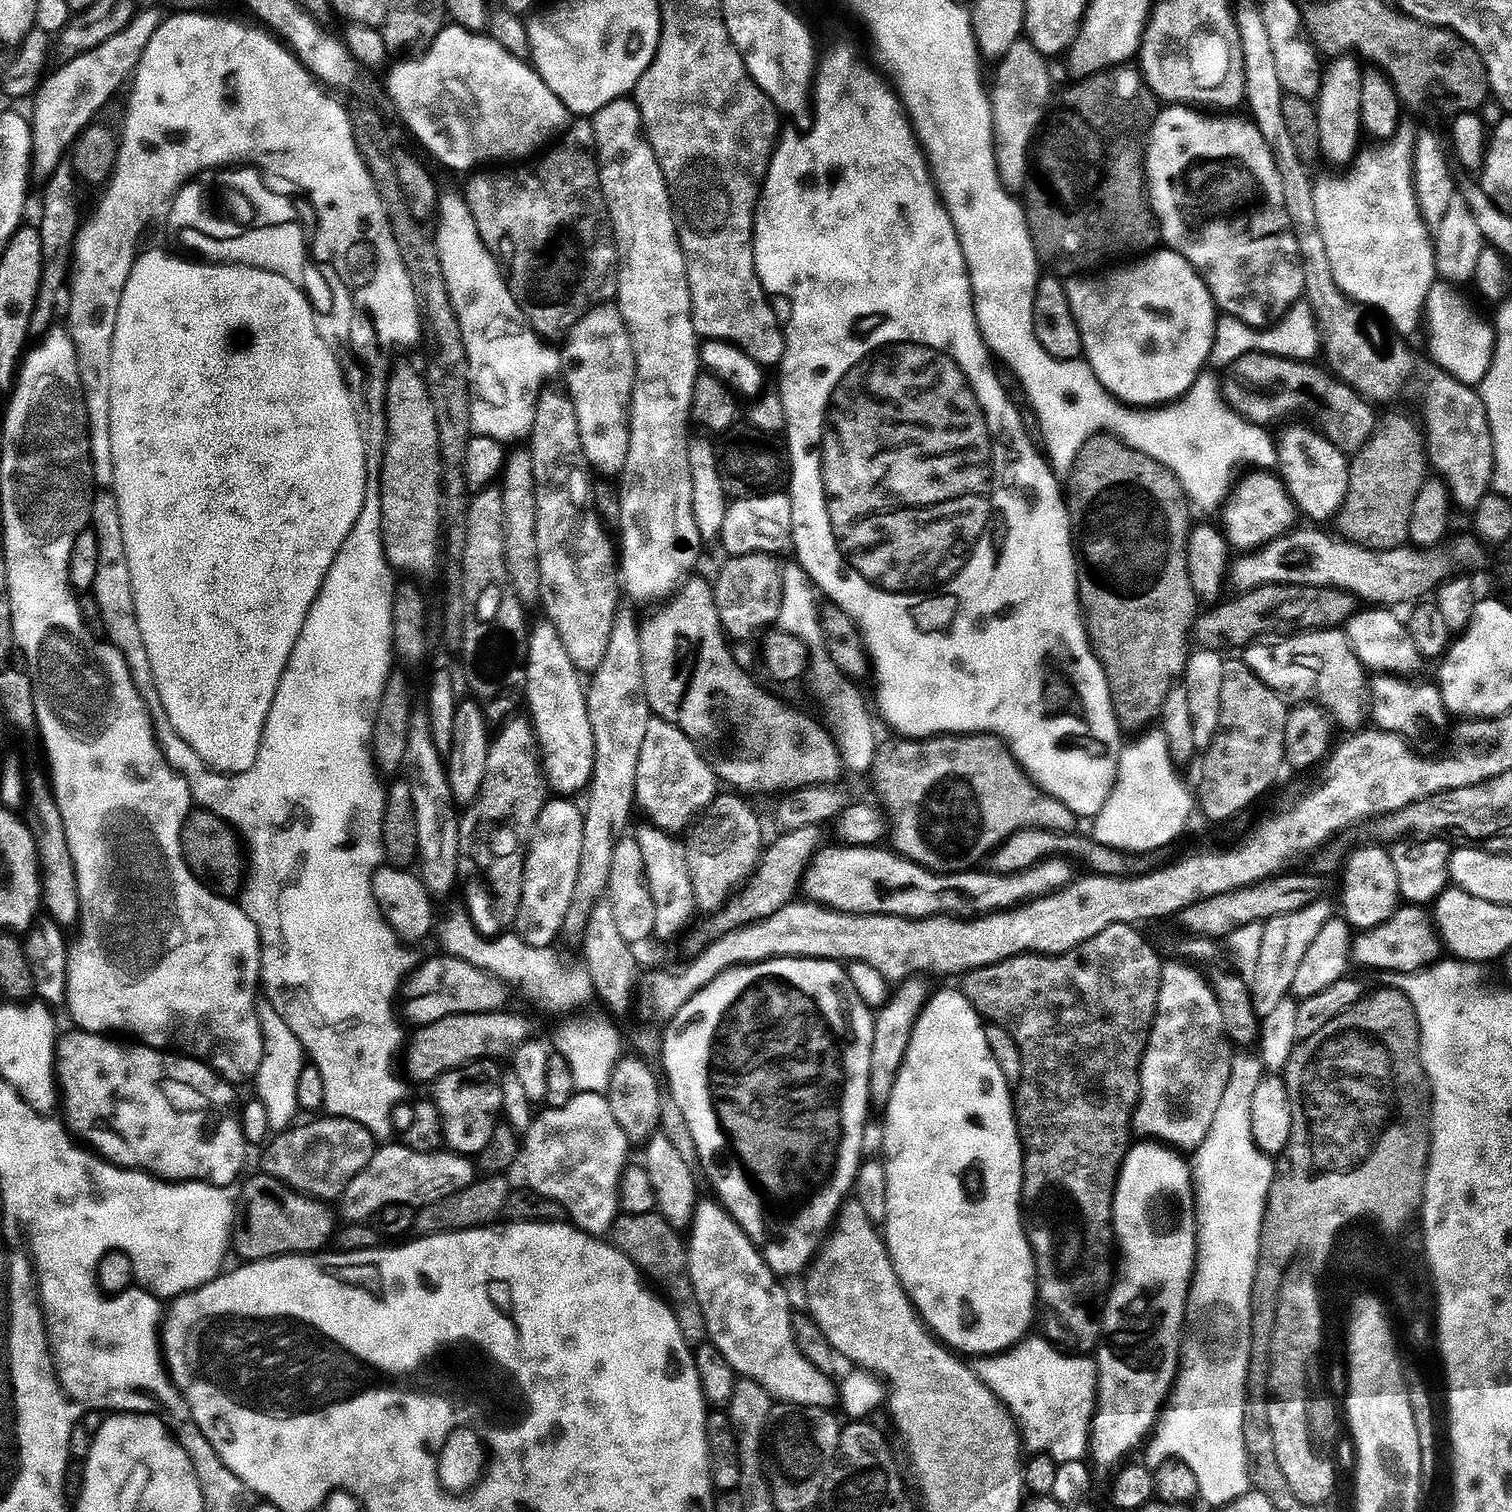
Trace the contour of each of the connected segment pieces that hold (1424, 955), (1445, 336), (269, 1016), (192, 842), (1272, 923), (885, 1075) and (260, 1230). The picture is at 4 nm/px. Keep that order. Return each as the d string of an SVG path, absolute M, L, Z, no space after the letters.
M1406 905L1396 913L1396 915L1386 924L1370 931L1361 933L1354 941L1351 947L1351 959L1353 963L1364 968L1372 970L1382 970L1387 974L1395 973L1418 973L1430 968L1437 960L1440 950L1442 952L1442 944L1439 935L1435 931L1435 927L1429 922L1429 913L1427 914L1420 908Z
M1437 282L1430 290L1426 305L1426 328L1428 324L1428 348L1434 352L1440 342L1440 357L1435 367L1450 374L1458 382L1479 386L1486 378L1496 350L1496 329L1472 309L1459 287Z
M261 1003L260 1024L264 1027L264 1061L254 1081L255 1095L268 1107L273 1133L284 1134L295 1125L294 1120L301 1111L299 1080L306 1067L306 1053L298 1034L290 1030L286 1018L282 1018L272 1004Z
M193 811L184 827L184 857L193 872L220 896L236 898L243 893L250 875L246 844L239 832L213 812Z
M1311 902L1286 916L1278 916L1264 924L1265 934L1262 937L1261 957L1258 960L1257 972L1251 979L1251 995L1256 1005L1256 1014L1260 1018L1272 1016L1280 1008L1280 1003L1289 998L1294 986L1298 966L1314 946L1314 940L1323 928L1333 919L1334 912L1328 904Z
M913 978L905 981L899 988L900 992L881 1009L876 1016L875 1043L873 1069L871 1071L871 1098L875 1109L883 1109L891 1103L891 1094L896 1088L896 1077L900 1068L904 1064L904 1059L908 1054L908 1048L912 1042L912 1033L919 1023L920 1016L930 1000L926 983L923 979Z
M259 1174L252 1180L248 1192L246 1188L246 1204L248 1209L243 1209L242 1223L234 1232L234 1252L241 1256L241 1261L273 1260L275 1256L303 1256L305 1254L320 1254L332 1240L336 1232L336 1216L331 1212L329 1205L322 1200L313 1200L311 1196L304 1196L288 1188L281 1180L267 1174Z

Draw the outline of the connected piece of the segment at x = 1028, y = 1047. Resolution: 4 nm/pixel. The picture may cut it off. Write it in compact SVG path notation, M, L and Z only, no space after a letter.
M1114 925L1110 926L1104 933L1098 935L1088 944L1080 947L1080 949L1071 955L1062 956L1039 956L1039 955L1025 955L1012 957L1010 960L1002 960L999 964L992 964L989 968L977 968L967 973L966 981L968 980L968 988L966 987L966 995L977 1012L985 1021L997 1024L1000 1028L1005 1028L1006 1031L1012 1035L1014 1043L1020 1047L1020 1056L1024 1059L1024 1076L1028 1079L1028 1097L1025 1098L1024 1104L1019 1105L1018 1119L1020 1122L1020 1131L1024 1141L1024 1194L1026 1197L1027 1207L1030 1209L1030 1227L1028 1228L1028 1240L1032 1244L1032 1253L1036 1256L1036 1278L1038 1281L1038 1296L1041 1301L1044 1300L1050 1307L1056 1311L1056 1316L1073 1332L1074 1335L1080 1339L1080 1344L1084 1348L1092 1348L1096 1343L1101 1343L1102 1337L1106 1332L1106 1305L1111 1297L1112 1289L1118 1279L1118 1241L1116 1239L1116 1230L1114 1221L1112 1219L1112 1207L1116 1201L1116 1183L1120 1180L1120 1168L1124 1165L1124 1159L1128 1157L1128 1151L1134 1146L1134 1129L1132 1123L1136 1117L1136 1108L1140 1105L1140 1095L1142 1094L1142 1078L1140 1071L1144 1065L1144 1055L1148 1050L1148 1044L1152 1040L1152 1031L1156 1028L1156 1018L1160 1010L1160 987L1164 981L1164 970L1166 967L1165 961L1160 961L1160 956L1156 953L1156 948L1143 936L1139 927L1132 927L1130 925Z

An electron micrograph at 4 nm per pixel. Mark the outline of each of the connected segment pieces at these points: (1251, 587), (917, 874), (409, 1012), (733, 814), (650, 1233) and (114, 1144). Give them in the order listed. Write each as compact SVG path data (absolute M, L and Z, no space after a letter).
M1309 529L1293 531L1264 549L1239 557L1240 560L1237 563L1235 561L1230 570L1231 583L1234 582L1244 594L1259 591L1263 587L1333 589L1370 603L1367 605L1396 610L1399 604L1408 604L1415 596L1424 596L1428 591L1438 589L1449 579L1448 564L1444 560L1422 560L1411 556L1408 550L1370 551L1369 548L1359 547L1340 538L1336 540L1322 533L1322 530Z
M838 846L838 849L818 856L810 864L808 892L812 896L809 897L817 904L824 904L827 908L855 916L897 916L906 920L930 920L940 917L983 918L989 913L1007 912L1044 896L1054 895L1067 889L1074 880L1073 865L1063 858L1046 860L1037 868L1016 872L1013 876L999 876L991 870L969 870L955 874L931 872L929 868L924 868L884 846Z
M447 954L439 955L424 966L417 967L407 981L402 994L402 1016L409 1025L416 1024L417 1029L422 1029L434 1022L442 1022L442 1018L458 1014L503 1012L509 1007L509 985L470 962Z
M717 795L711 811L720 812L720 816L699 825L700 837L696 849L690 852L697 906L704 914L713 914L728 904L755 877L766 855L764 824L759 814L740 797L743 795L728 795L732 796Z
M624 1214L614 1229L616 1247L622 1249L635 1264L639 1265L649 1281L657 1280L664 1287L663 1295L675 1308L676 1317L680 1320L682 1332L686 1334L689 1344L700 1346L708 1340L708 1323L696 1287L692 1284L692 1275L688 1271L688 1249L685 1241L680 1241L680 1236L681 1233L659 1214L642 1216Z
M71 1030L59 1037L56 1050L56 1078L62 1093L62 1110L66 1115L66 1123L73 1133L97 1156L103 1156L111 1164L120 1168L130 1168L138 1172L147 1172L149 1176L159 1177L169 1182L199 1182L211 1184L214 1188L226 1188L237 1183L236 1179L244 1172L244 1163L248 1160L250 1147L243 1132L241 1120L241 1105L236 1105L237 1089L229 1084L220 1073L192 1057L183 1054L173 1054L168 1050L149 1048L139 1042L124 1042L119 1044L119 1039L109 1038L98 1032L82 1032Z

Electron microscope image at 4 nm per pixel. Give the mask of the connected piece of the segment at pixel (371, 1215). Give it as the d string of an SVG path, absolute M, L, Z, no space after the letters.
M404 1142L381 1147L370 1166L350 1182L344 1191L344 1216L352 1224L375 1221L380 1212L395 1204L405 1204L417 1210L437 1204L476 1183L478 1173L471 1159L458 1156L451 1150L419 1153Z

